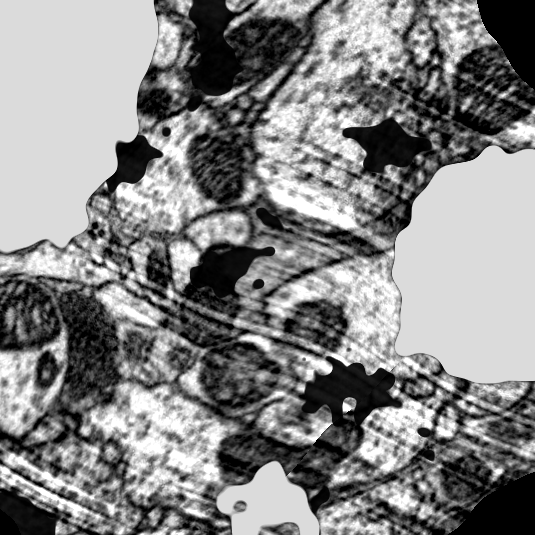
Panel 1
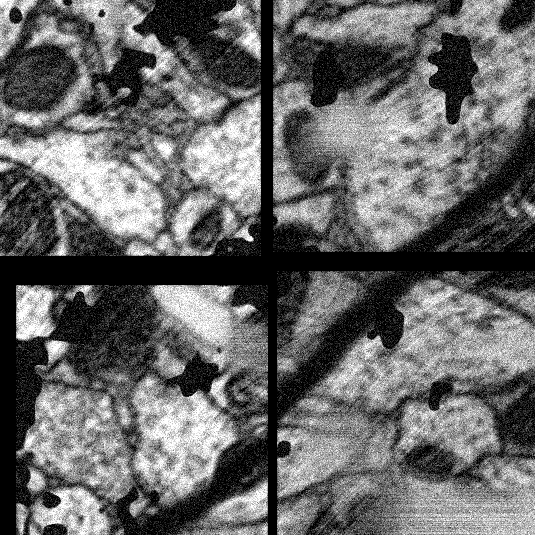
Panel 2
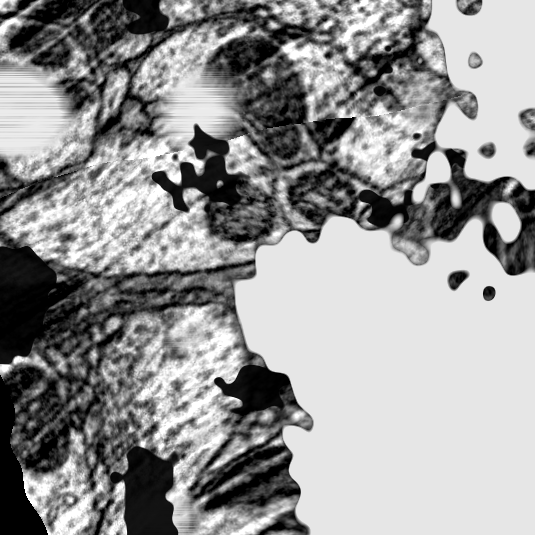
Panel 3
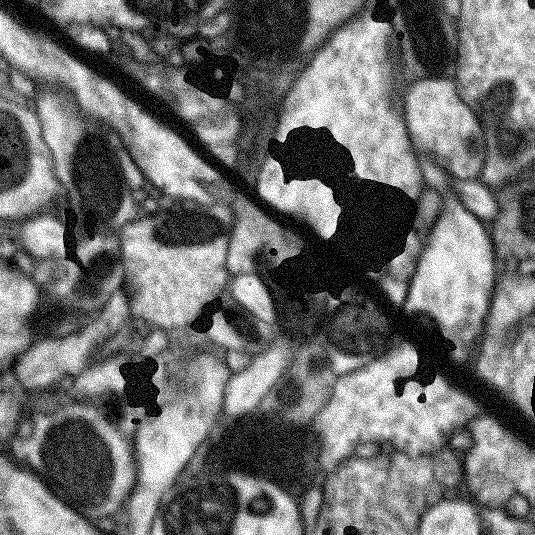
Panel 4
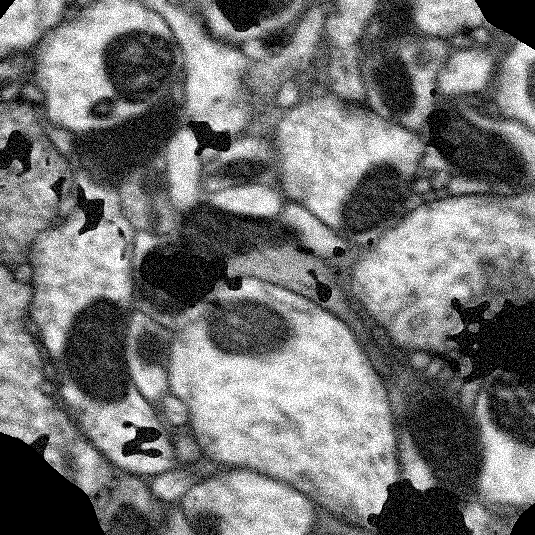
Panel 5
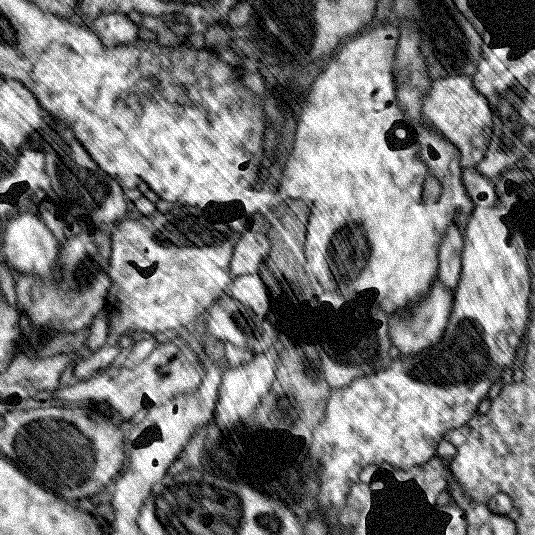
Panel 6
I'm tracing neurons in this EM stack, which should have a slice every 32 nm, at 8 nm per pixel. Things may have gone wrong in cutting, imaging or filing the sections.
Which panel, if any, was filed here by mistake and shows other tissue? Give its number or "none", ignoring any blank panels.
none

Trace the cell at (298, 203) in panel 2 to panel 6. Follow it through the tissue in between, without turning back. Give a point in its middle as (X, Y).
(253, 249)

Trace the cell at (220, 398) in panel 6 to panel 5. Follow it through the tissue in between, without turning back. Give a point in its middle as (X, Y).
(182, 151)

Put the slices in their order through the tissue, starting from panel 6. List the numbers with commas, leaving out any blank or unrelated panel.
6, 1, 4, 5, 3, 2

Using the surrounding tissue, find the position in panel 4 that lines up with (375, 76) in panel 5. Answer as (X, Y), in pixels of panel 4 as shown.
(98, 295)

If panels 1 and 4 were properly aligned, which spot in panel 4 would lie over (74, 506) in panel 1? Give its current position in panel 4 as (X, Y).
(394, 506)

